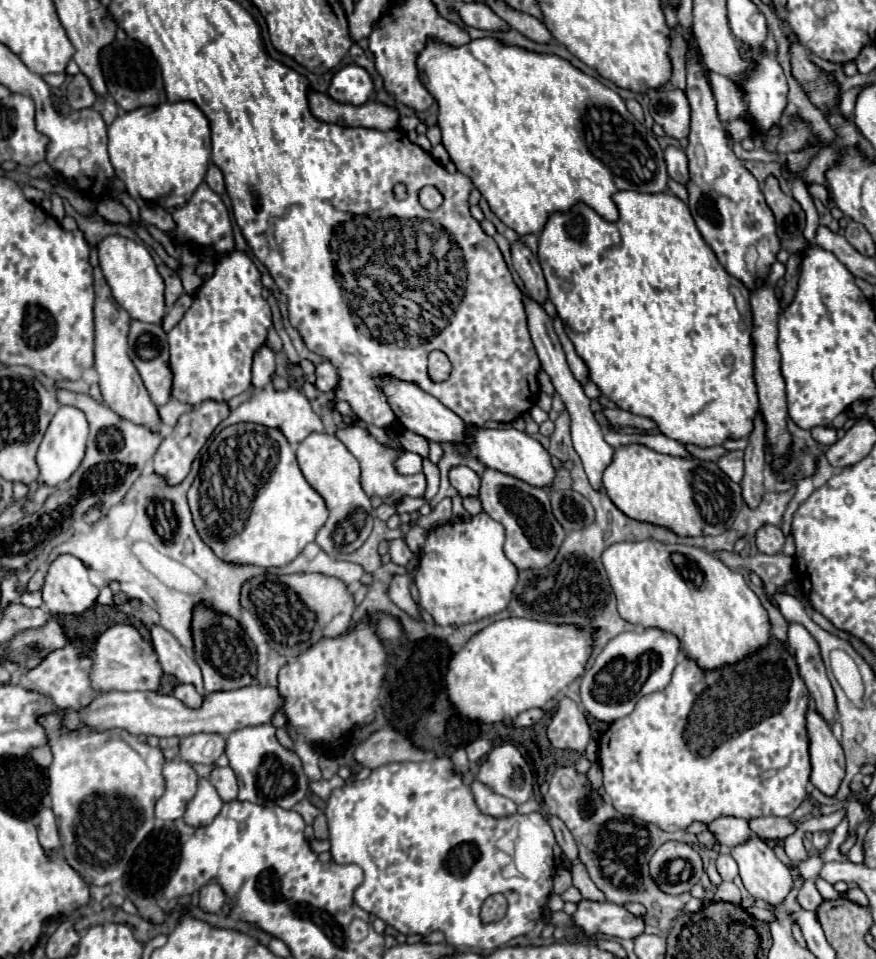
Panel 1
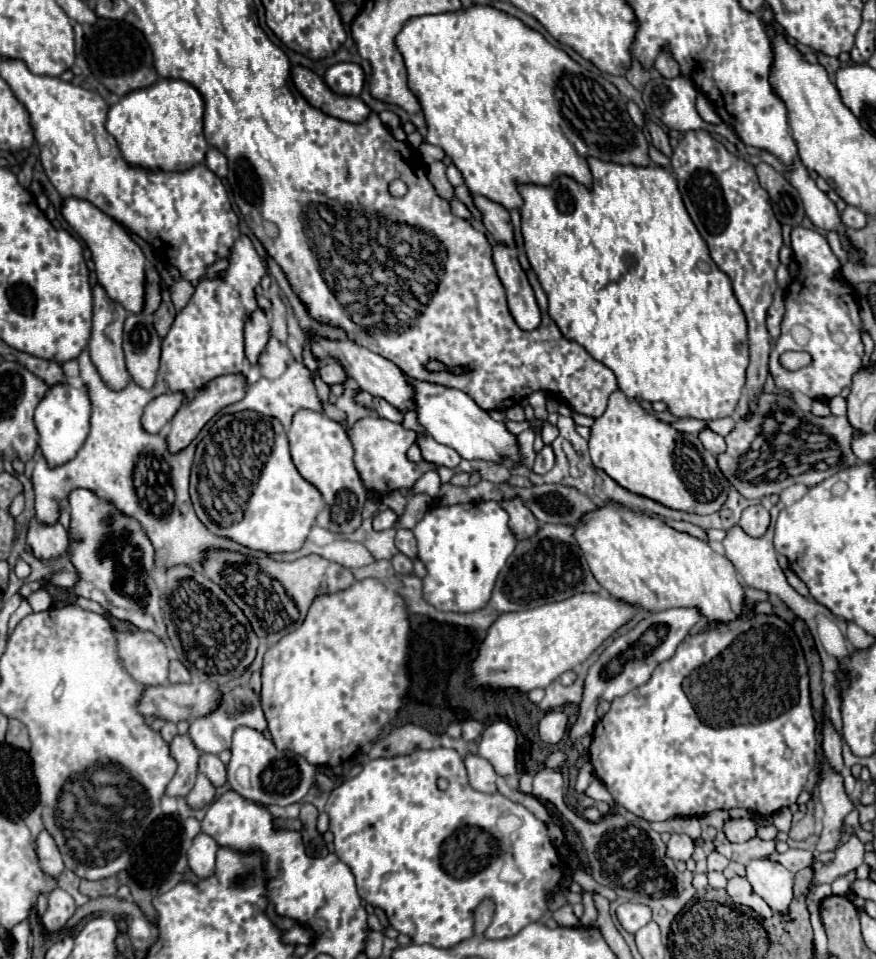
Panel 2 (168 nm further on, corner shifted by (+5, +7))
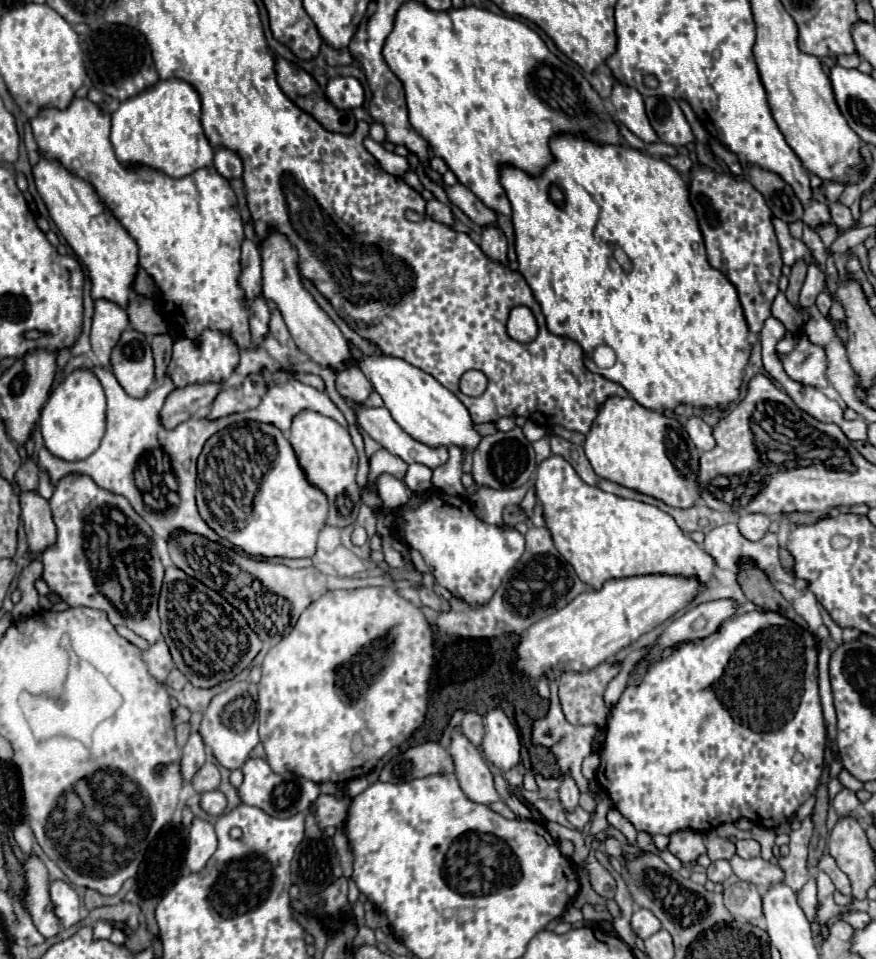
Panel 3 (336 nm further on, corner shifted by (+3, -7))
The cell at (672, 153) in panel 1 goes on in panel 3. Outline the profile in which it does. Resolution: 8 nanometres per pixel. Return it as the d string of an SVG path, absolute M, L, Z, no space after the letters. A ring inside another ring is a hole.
M616 83L614 91L612 91L612 103L616 107L616 117L624 127L628 127L644 143L656 143L658 141L658 135L646 117L644 99L634 87Z

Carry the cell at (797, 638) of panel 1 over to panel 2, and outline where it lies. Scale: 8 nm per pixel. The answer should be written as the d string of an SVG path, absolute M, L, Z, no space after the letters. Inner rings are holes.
M830 721L824 725L824 741L822 741L822 749L824 749L824 757L826 757L826 763L832 771L836 773L842 773L842 741L838 737L838 733L832 729Z

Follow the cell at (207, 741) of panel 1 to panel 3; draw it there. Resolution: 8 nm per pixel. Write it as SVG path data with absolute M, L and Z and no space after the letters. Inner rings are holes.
M234 683L230 689L216 695L204 713L204 719L200 723L202 741L212 751L216 761L226 769L240 769L242 763L248 759L250 751L260 743L256 697L258 689L254 683Z

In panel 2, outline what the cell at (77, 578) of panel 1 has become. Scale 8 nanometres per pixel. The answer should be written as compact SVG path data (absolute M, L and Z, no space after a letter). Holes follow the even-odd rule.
M36 517L30 519L26 541L38 559L52 559L68 549L68 533L60 523L44 525Z

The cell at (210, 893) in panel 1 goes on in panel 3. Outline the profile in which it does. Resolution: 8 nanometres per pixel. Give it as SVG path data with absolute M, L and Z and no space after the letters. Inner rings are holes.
M194 819L190 827L190 845L186 855L186 865L192 873L198 873L206 867L208 859L216 851L216 833L208 821Z

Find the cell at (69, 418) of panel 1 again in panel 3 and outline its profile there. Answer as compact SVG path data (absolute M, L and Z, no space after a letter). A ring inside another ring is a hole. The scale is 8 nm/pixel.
M78 369L70 373L50 395L46 405L42 407L40 431L44 437L46 449L64 461L86 459L96 451L100 439L104 435L104 419L106 419L106 397L100 387L100 381L92 371Z

